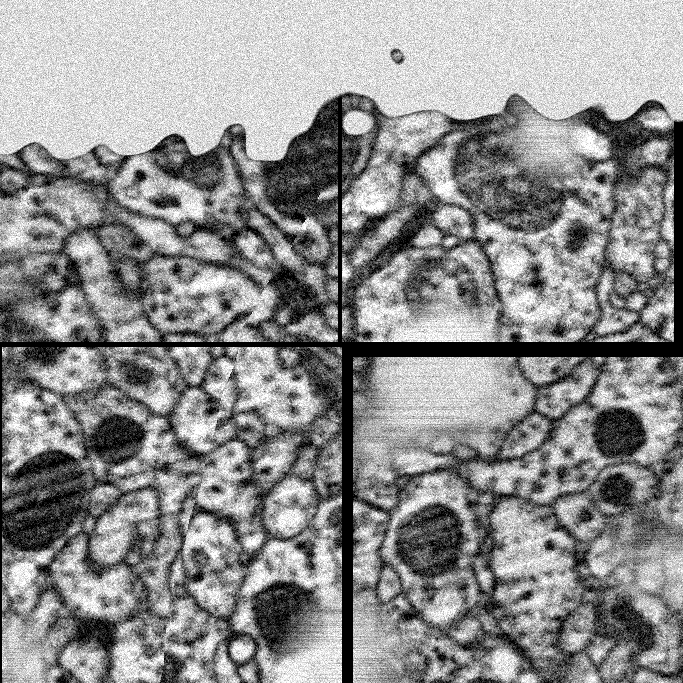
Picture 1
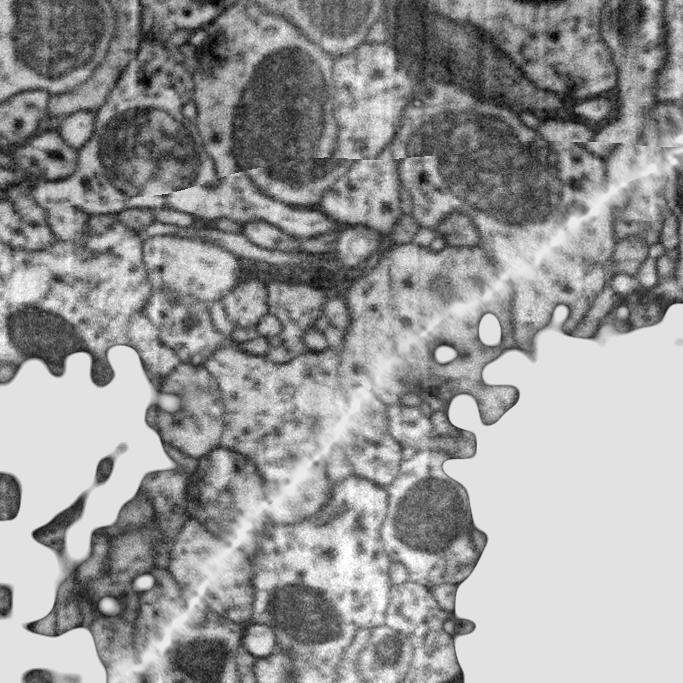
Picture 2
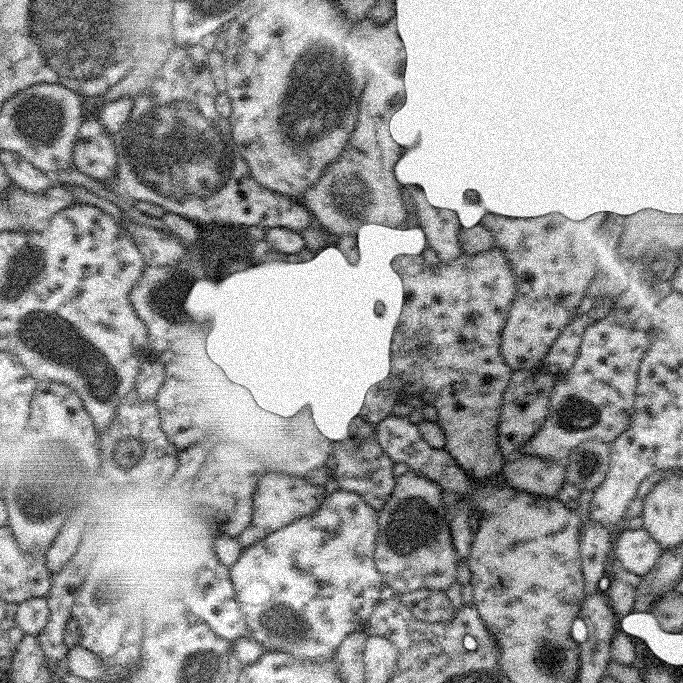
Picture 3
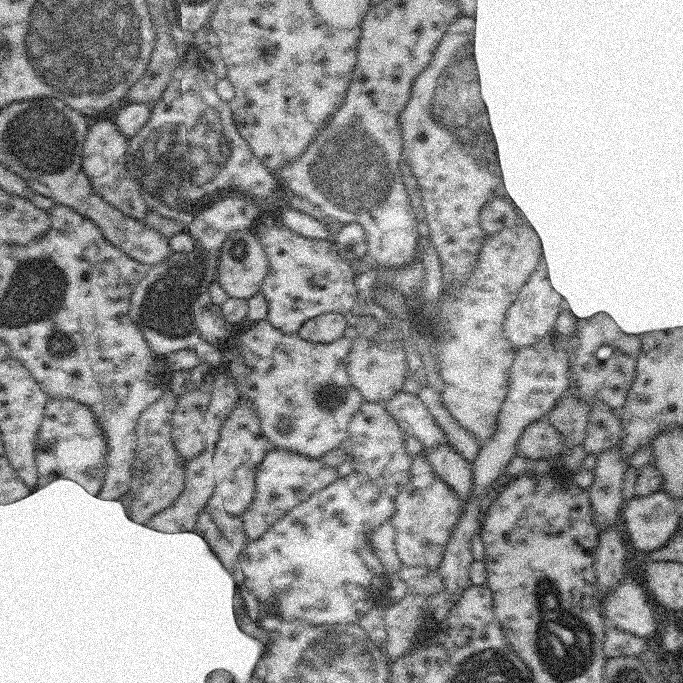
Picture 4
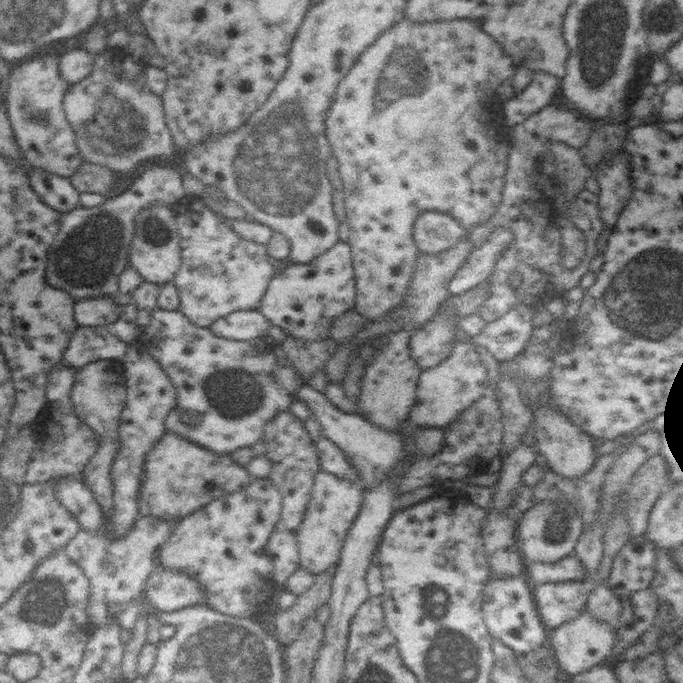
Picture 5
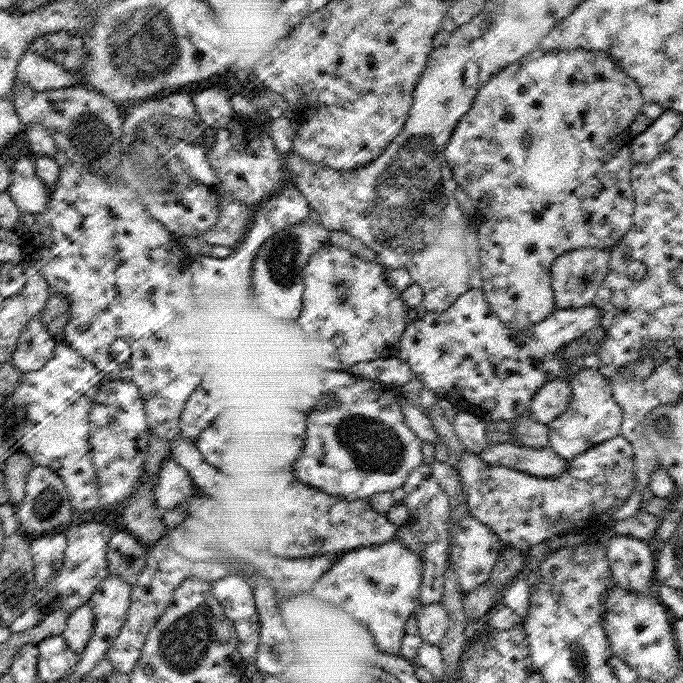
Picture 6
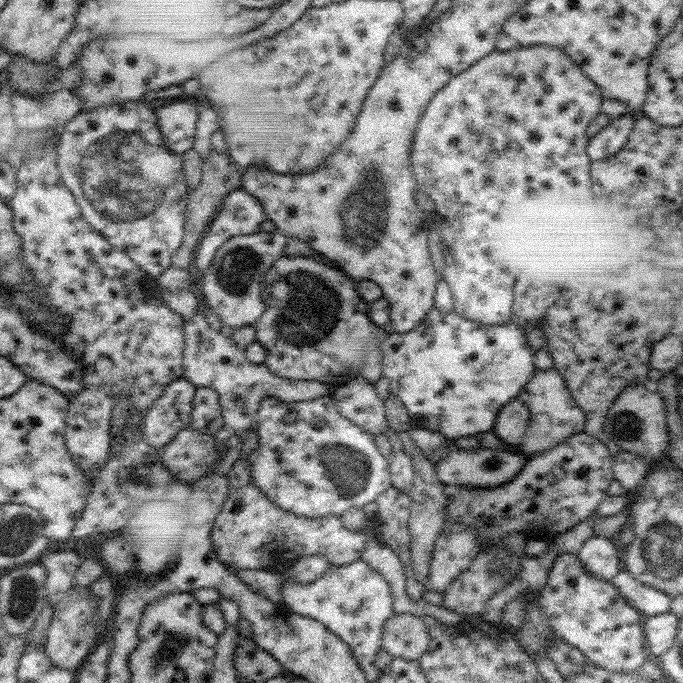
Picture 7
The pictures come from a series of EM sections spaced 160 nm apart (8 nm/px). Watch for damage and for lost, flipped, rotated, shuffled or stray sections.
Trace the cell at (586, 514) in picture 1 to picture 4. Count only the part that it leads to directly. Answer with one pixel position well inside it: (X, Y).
(541, 440)

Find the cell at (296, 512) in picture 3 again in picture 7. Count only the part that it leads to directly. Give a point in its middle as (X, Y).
(251, 533)

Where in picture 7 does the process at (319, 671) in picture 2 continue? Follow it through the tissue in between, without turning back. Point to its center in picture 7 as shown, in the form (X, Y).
(354, 601)

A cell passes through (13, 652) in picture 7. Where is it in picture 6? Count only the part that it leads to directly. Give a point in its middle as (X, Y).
(24, 671)

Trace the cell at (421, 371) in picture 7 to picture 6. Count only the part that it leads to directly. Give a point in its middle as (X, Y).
(467, 355)

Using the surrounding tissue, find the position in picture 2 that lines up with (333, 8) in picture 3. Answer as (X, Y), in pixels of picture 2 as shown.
(318, 22)

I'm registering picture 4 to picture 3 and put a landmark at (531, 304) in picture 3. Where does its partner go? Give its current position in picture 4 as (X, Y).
(534, 281)

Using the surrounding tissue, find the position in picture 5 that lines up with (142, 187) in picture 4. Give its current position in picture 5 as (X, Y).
(64, 145)

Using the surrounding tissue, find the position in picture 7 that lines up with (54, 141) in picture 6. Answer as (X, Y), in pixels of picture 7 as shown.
(8, 171)

